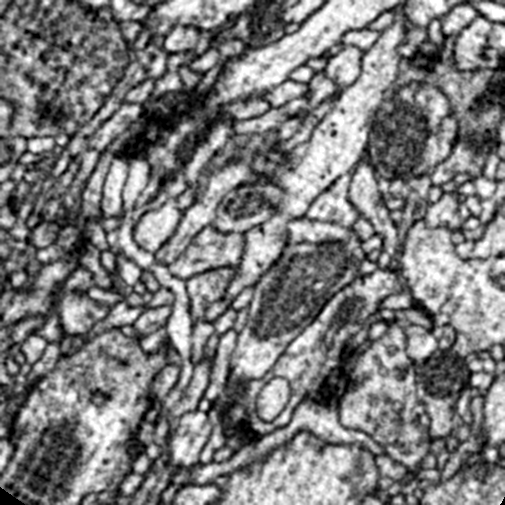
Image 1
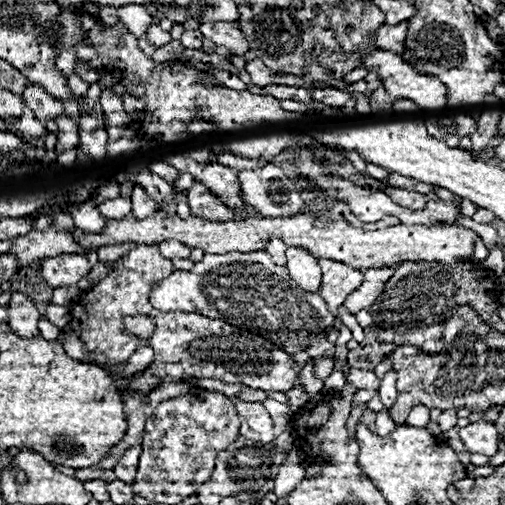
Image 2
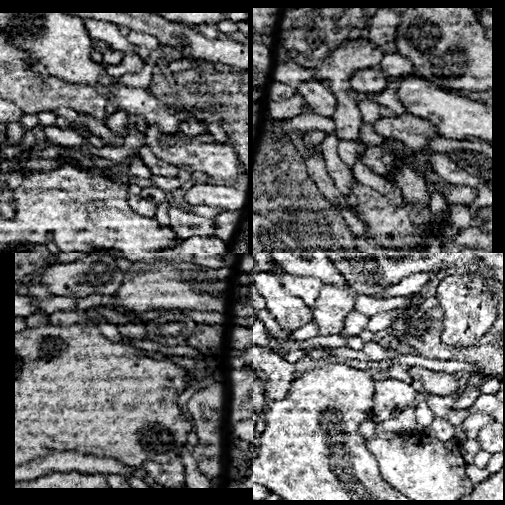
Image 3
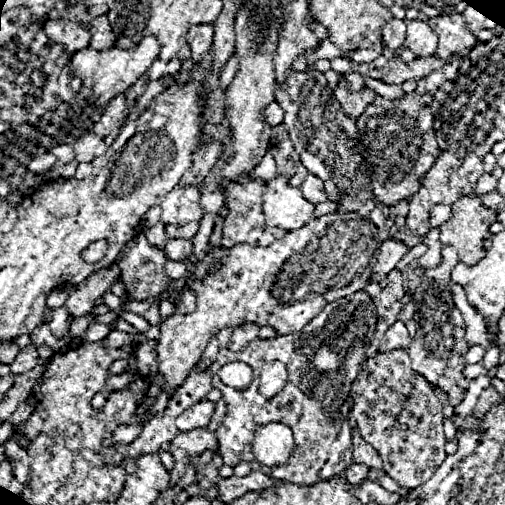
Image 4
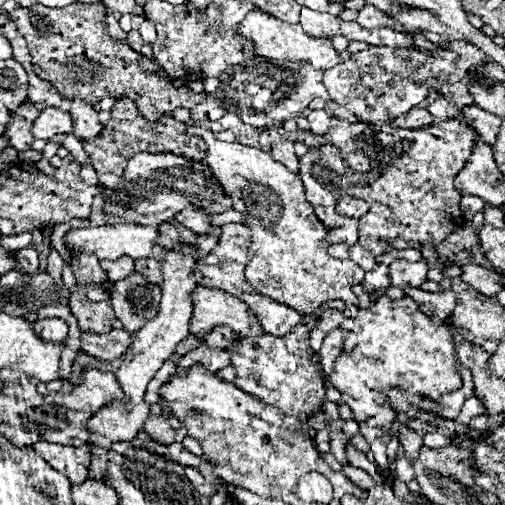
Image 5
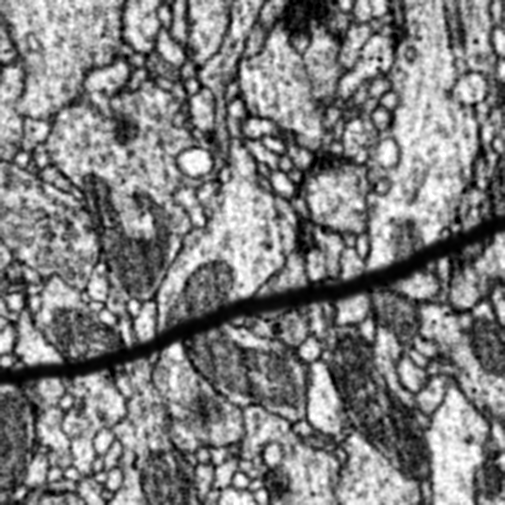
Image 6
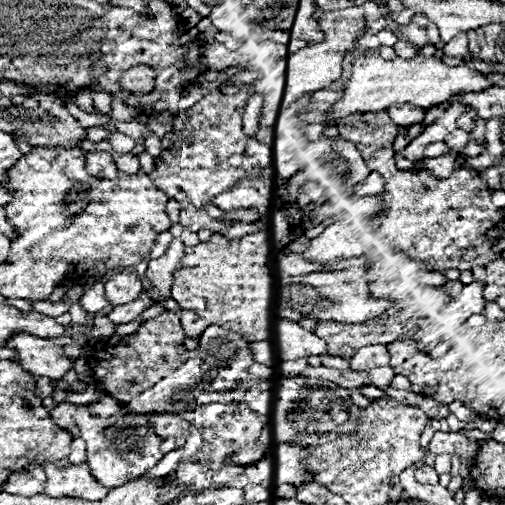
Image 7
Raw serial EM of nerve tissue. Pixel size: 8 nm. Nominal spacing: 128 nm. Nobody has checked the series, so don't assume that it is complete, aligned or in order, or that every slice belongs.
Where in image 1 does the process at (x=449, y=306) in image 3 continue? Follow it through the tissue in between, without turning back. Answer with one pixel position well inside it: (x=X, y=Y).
(x=433, y=103)

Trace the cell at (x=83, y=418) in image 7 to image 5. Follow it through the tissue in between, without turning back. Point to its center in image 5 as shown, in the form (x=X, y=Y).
(x=480, y=178)

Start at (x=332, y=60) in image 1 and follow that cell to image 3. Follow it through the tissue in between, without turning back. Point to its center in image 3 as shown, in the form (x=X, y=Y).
(x=471, y=238)

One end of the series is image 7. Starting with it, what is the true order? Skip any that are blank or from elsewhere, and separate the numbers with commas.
7, 5, 6, 4, 2, 1, 3

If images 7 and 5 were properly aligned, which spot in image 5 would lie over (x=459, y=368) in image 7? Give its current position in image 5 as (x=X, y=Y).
(x=104, y=74)

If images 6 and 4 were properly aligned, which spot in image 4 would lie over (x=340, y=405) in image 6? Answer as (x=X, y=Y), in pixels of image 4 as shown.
(x=281, y=61)

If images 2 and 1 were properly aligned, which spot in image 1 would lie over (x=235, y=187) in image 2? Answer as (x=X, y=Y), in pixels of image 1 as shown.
(x=204, y=242)

